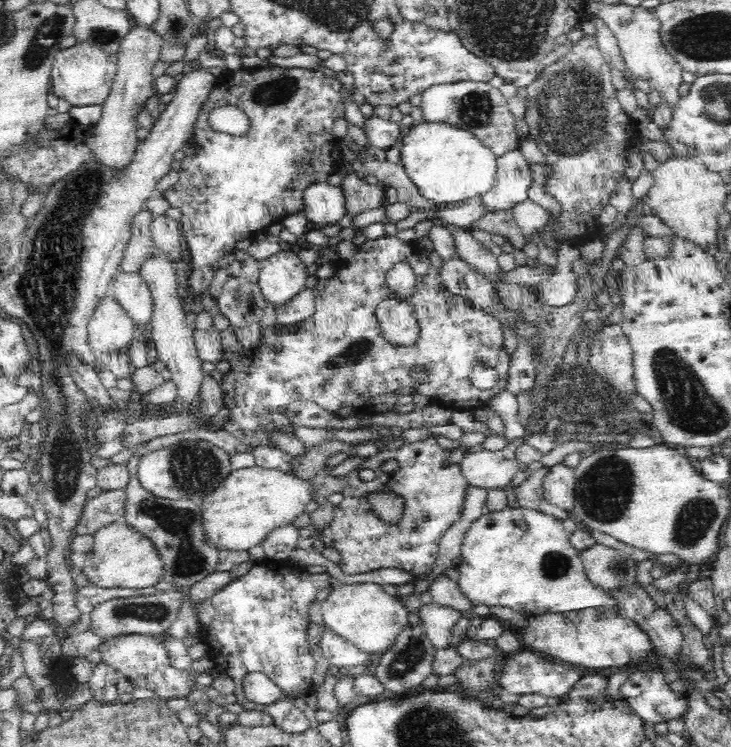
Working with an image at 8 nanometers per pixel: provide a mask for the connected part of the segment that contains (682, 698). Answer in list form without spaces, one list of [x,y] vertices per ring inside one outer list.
[[[638,670],[620,688],[631,708],[646,723],[683,717],[687,713],[691,692],[676,693],[660,670]]]

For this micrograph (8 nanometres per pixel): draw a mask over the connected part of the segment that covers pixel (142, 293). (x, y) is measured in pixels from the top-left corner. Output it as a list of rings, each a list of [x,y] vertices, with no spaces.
[[[120,273],[115,280],[115,297],[119,299],[133,324],[151,322],[154,312],[153,296],[140,273]]]

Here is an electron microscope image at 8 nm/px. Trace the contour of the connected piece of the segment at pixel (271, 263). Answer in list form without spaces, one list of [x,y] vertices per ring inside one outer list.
[[[280,251],[260,261],[258,286],[266,301],[274,308],[287,305],[307,286],[306,265],[292,251]]]

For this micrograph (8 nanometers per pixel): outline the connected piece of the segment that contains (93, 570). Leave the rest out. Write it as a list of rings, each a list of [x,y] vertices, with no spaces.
[[[113,523],[96,530],[92,546],[84,552],[82,574],[98,588],[129,588],[130,590],[153,586],[160,581],[160,557],[152,549],[152,543],[130,530],[128,526]]]

